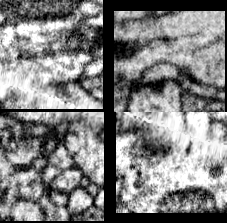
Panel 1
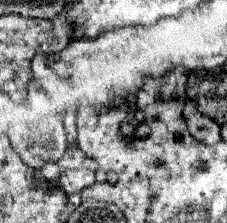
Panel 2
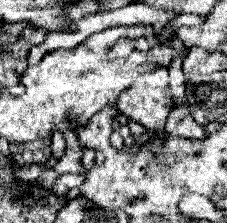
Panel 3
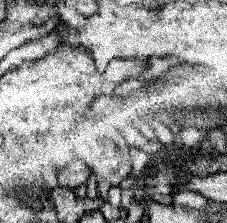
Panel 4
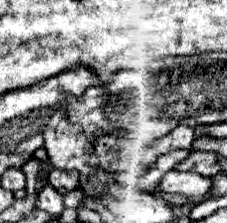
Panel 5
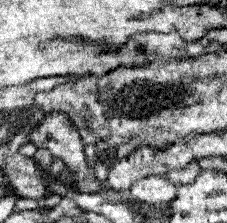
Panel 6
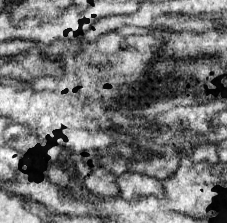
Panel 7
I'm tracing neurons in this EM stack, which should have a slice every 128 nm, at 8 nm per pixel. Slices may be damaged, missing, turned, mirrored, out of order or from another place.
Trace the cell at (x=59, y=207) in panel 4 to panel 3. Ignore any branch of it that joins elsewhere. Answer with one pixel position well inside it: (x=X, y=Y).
(x=79, y=222)

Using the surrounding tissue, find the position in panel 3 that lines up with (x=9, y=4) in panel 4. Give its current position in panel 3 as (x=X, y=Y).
(x=16, y=1)

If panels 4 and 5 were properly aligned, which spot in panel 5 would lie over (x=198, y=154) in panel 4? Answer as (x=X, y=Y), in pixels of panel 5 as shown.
(x=191, y=151)

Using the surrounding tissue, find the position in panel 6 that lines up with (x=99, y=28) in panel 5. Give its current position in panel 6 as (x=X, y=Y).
(x=99, y=22)

